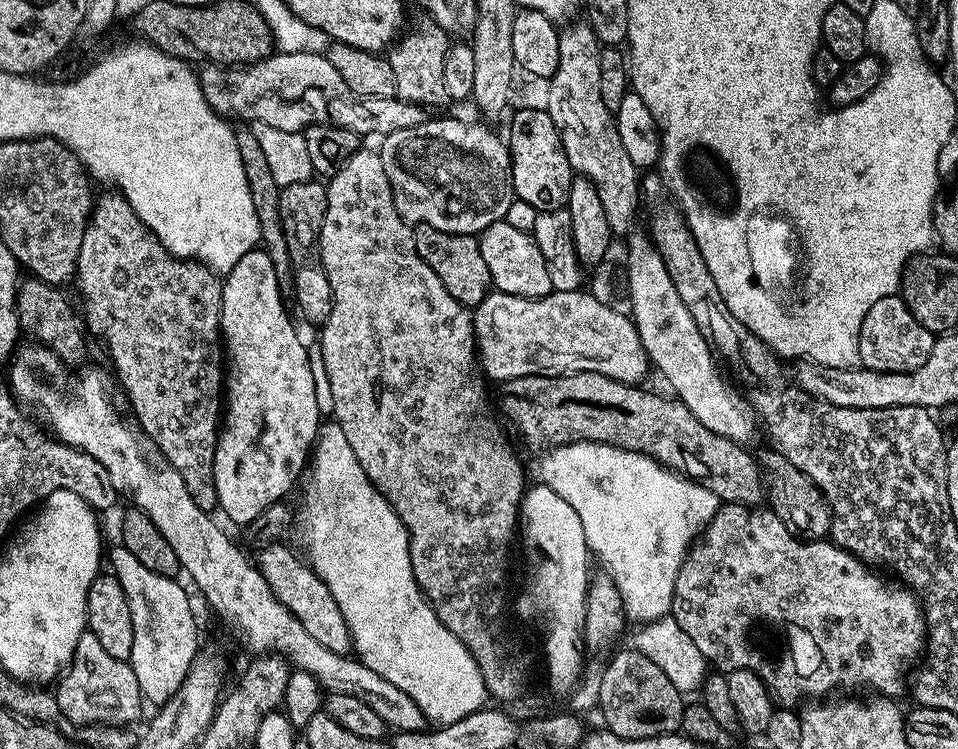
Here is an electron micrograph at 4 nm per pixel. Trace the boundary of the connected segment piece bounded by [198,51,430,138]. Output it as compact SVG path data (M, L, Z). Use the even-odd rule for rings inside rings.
M277 51L257 64L247 66L225 66L209 63L208 68L199 69L202 94L210 106L220 116L233 118L237 116L240 122L266 122L266 126L275 126L277 130L287 132L303 132L311 124L333 124L351 132L367 134L377 132L377 137L389 136L392 132L406 130L410 126L418 126L430 119L429 113L418 104L408 104L396 96L390 98L370 98L356 96L346 86L342 74L330 66L327 55L319 52L281 52Z

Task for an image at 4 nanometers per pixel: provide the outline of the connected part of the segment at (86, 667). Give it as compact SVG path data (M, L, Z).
M87 630L82 638L78 638L72 661L59 677L54 695L62 714L66 714L68 721L77 726L132 726L140 716L140 707L145 707L146 704L144 694L138 686L138 678L134 678L131 663L110 658L110 654L102 650L98 638L94 638L94 634Z

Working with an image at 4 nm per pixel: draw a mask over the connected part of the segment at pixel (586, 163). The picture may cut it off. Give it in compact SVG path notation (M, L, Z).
M574 23L560 28L558 70L554 70L546 84L546 111L550 118L554 118L554 126L562 138L562 146L573 173L594 182L598 196L602 198L602 208L606 210L606 220L610 222L613 237L624 238L637 227L636 215L640 216L642 212L642 176L622 146L614 113L602 102L599 89L601 42L588 23Z

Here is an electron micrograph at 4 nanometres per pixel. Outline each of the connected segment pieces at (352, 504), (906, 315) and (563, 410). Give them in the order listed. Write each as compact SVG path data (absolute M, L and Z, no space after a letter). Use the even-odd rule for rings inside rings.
M329 422L319 429L310 456L311 468L312 473L304 484L300 512L298 508L298 528L300 524L300 536L312 571L326 582L330 594L334 594L334 602L340 604L358 659L370 666L374 674L382 674L386 682L394 682L398 690L410 694L418 702L425 721L433 720L433 725L453 724L466 718L466 714L480 711L489 699L480 666L467 646L440 621L424 596L412 569L408 528L388 505L386 497L372 485L362 466L358 466L358 458L354 458L354 450L350 450L350 442L346 442L346 434L342 434L339 424Z
M887 296L874 306L862 318L862 330L858 334L858 354L861 365L875 372L913 372L930 358L930 350L934 346L936 336L906 306L899 296Z
M570 372L567 376L523 376L522 378L514 378L507 381L503 385L504 397L500 400L500 408L504 411L503 419L513 424L520 431L520 436L532 448L544 448L543 450L551 450L560 447L561 444L609 444L612 448L621 448L627 452L641 452L643 456L654 458L665 468L670 468L674 472L679 472L681 476L687 476L690 480L695 480L696 483L706 486L706 490L710 490L724 504L750 504L753 506L759 505L760 500L766 496L766 480L762 475L762 469L755 455L751 456L747 452L748 448L743 443L736 443L730 438L714 433L707 426L702 426L698 418L687 409L687 406L677 398L669 398L659 396L656 392L647 392L644 386L635 384L623 384L614 378L610 378L606 374L594 374L593 372Z

